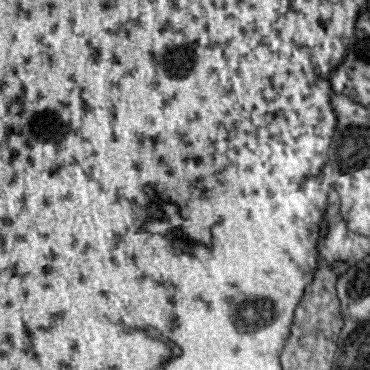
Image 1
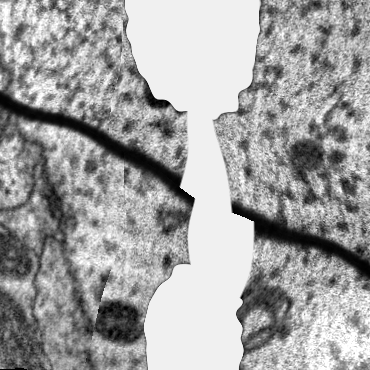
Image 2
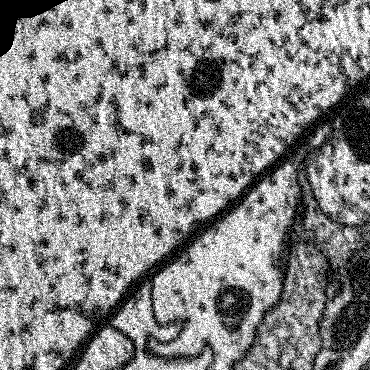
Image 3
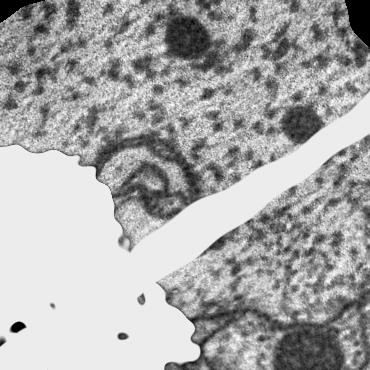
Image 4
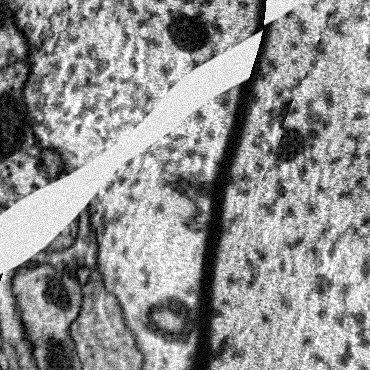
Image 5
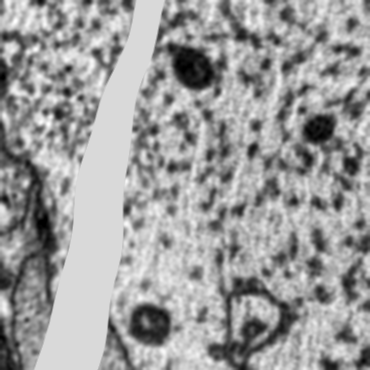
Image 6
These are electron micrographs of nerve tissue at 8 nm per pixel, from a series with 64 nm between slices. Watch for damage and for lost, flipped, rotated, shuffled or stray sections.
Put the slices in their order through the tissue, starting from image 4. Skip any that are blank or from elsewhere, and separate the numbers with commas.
4, 5, 1, 2, 6, 3

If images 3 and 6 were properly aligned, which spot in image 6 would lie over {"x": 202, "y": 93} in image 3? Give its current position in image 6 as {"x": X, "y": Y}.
{"x": 198, "y": 86}

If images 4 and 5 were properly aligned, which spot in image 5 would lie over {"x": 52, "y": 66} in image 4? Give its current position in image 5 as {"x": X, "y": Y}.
{"x": 322, "y": 268}

